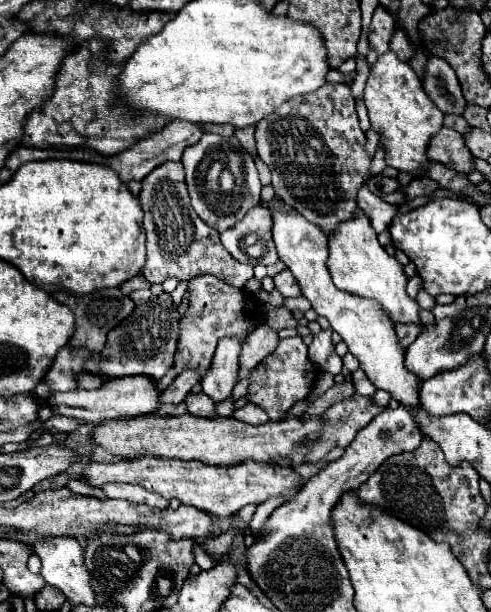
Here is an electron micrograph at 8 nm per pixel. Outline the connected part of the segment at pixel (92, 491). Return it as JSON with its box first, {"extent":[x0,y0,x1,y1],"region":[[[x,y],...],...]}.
{"extent":[66,480,106,498],"region":[[[68,480],[68,484],[66,484],[66,488],[68,490],[72,490],[72,492],[76,492],[76,494],[80,494],[80,496],[92,496],[92,498],[106,498],[104,496],[104,492],[100,490],[100,488],[94,488],[94,486],[88,486],[88,484],[84,484],[84,482],[80,482],[80,480]]]}

